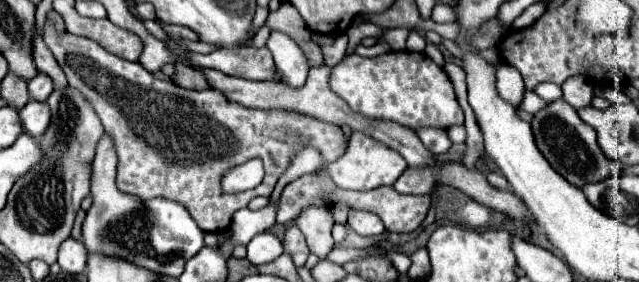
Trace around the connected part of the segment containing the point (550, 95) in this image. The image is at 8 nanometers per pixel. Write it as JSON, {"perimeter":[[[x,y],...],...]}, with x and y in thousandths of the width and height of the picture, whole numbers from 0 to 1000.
{"perimeter":[[[844,294],[837,316],[834,316],[847,351],[853,351],[856,365],[875,351],[881,337],[878,323],[878,301],[869,301],[869,294]]]}

